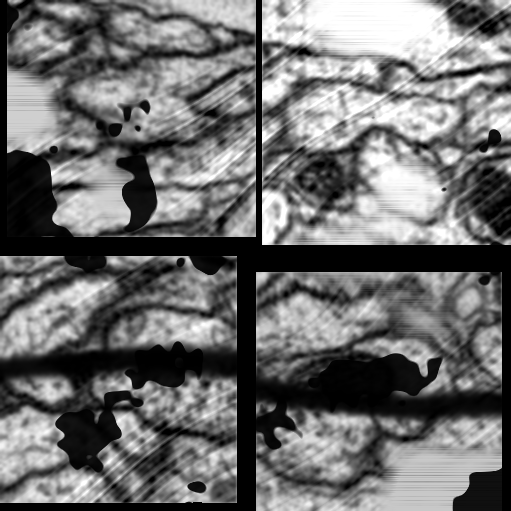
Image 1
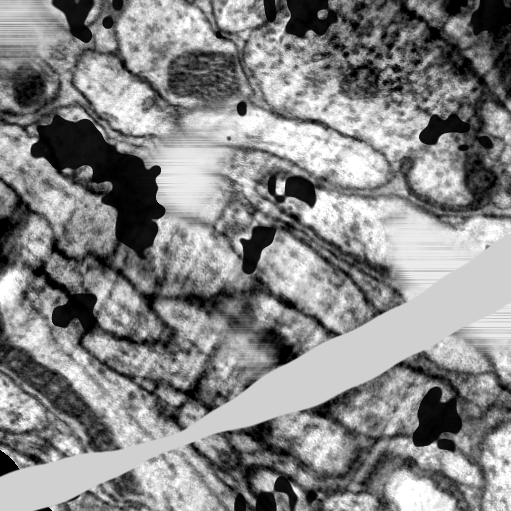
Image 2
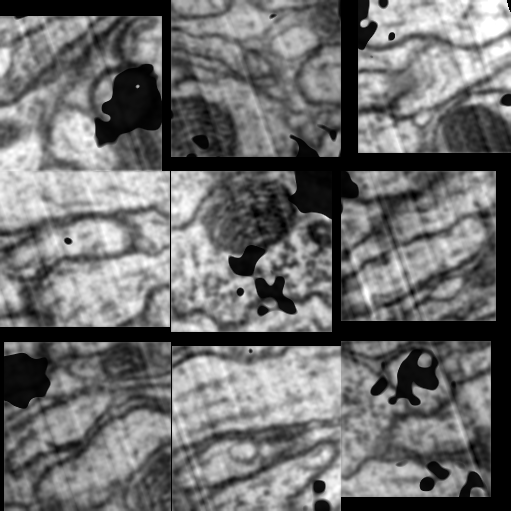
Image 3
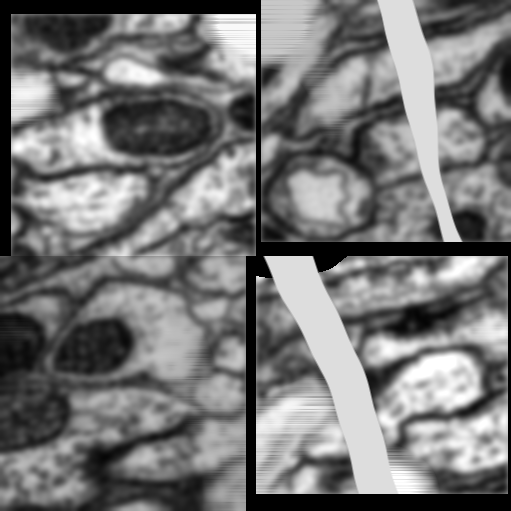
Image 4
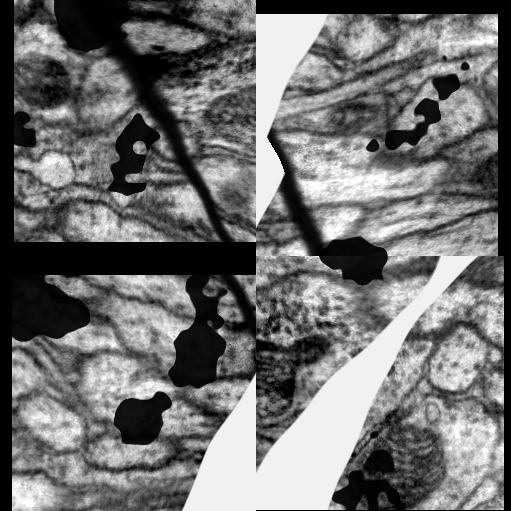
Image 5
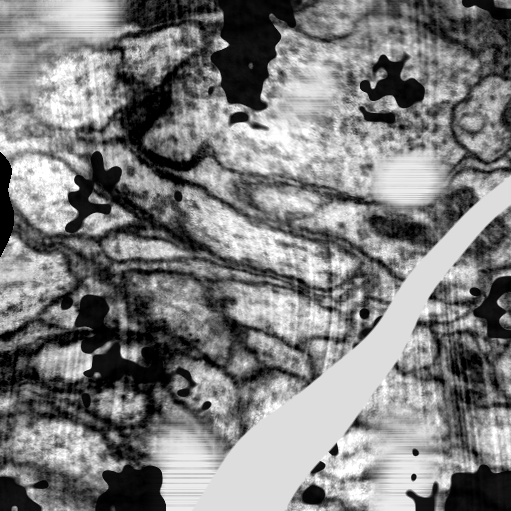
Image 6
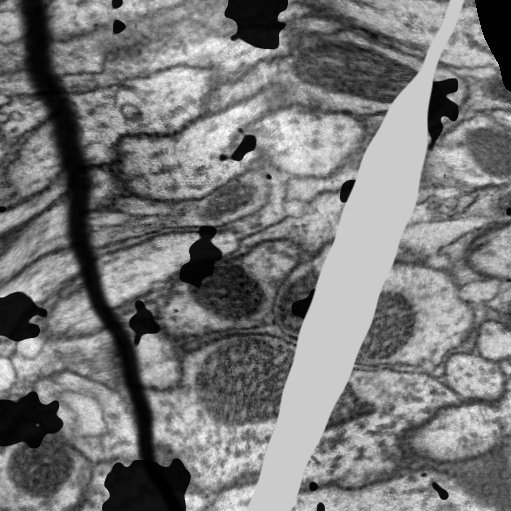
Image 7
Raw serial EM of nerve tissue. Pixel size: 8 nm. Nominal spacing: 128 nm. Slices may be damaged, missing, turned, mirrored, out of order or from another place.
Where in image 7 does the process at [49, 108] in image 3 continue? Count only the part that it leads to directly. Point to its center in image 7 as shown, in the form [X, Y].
[36, 467]

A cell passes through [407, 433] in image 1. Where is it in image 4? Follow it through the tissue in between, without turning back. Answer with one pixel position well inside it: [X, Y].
[221, 392]

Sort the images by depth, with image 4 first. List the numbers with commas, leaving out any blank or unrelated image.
4, 7, 5, 3, 1, 2, 6

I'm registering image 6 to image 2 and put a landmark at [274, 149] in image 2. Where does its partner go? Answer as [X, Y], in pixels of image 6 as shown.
[351, 241]

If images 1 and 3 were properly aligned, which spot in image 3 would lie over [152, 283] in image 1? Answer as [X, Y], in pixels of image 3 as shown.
[10, 486]

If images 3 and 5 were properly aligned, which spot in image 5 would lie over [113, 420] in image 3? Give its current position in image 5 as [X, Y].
[358, 61]

